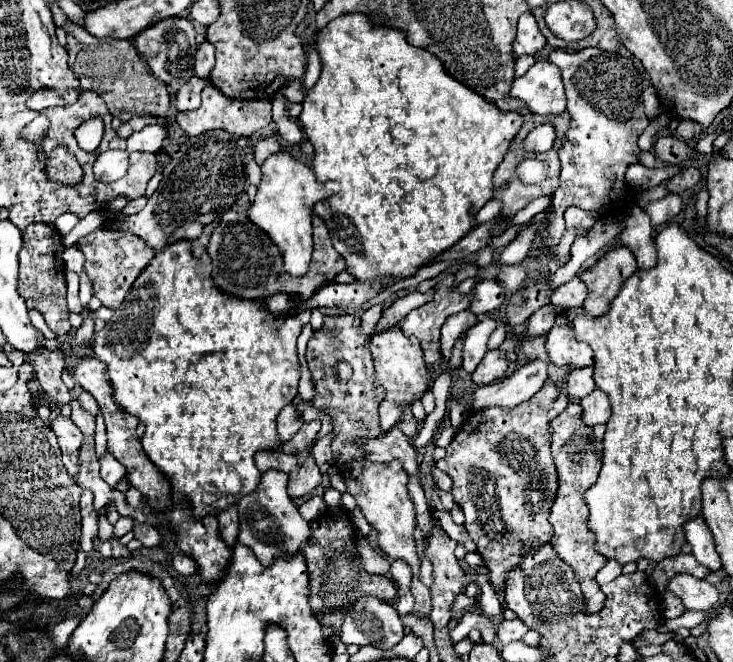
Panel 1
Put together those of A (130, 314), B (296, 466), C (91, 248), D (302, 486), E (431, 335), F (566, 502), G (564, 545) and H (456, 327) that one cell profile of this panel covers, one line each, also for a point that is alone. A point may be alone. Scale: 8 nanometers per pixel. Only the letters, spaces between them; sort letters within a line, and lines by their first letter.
A
B D
C
E
F G
H

